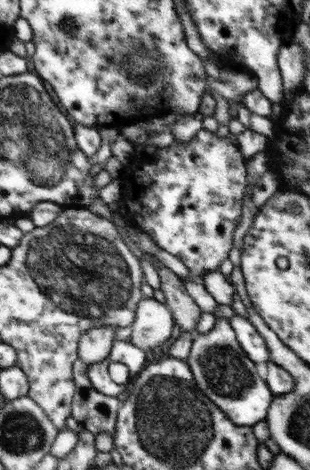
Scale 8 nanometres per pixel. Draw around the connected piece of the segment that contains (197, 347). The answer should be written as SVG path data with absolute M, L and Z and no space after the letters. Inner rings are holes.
M216 317L213 329L207 333L197 333L185 361L189 368L193 368L193 376L197 384L201 384L203 396L213 401L237 425L253 428L266 419L274 395L265 380L259 378L255 364L247 355L237 340L231 320Z

